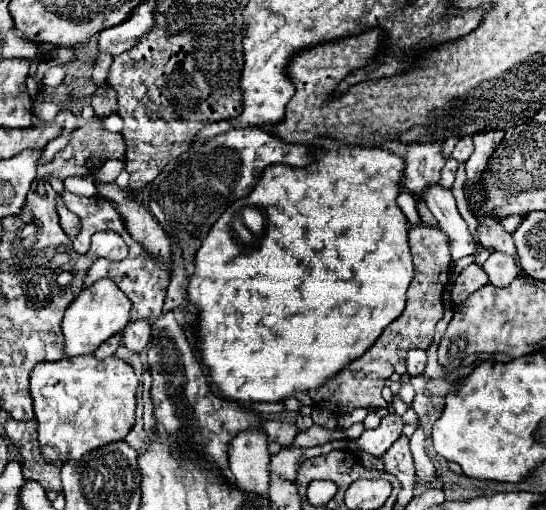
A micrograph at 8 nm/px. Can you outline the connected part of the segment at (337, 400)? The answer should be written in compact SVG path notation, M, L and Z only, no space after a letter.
M410 225L408 229L408 243L414 257L414 279L408 287L408 301L402 315L392 321L384 333L378 337L376 345L368 349L362 357L354 361L354 365L348 365L344 373L338 373L336 379L328 381L324 389L316 389L310 393L312 401L320 409L328 409L334 415L348 415L358 407L388 407L388 401L382 397L382 387L388 383L392 375L404 375L406 373L406 353L410 349L428 349L434 337L436 323L444 317L444 305L442 305L442 293L450 279L450 239L448 235L436 225Z

